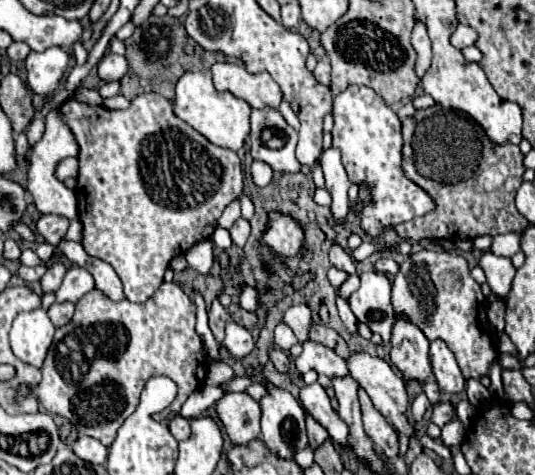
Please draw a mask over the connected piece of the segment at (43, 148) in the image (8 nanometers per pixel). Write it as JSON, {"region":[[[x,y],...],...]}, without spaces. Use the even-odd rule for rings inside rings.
{"region":[[[60,105],[52,107],[50,113],[46,115],[46,131],[42,139],[30,149],[30,167],[28,167],[28,193],[34,199],[34,205],[40,213],[54,213],[54,215],[64,215],[68,219],[78,217],[78,201],[72,189],[68,189],[62,181],[56,179],[56,167],[62,159],[67,157],[77,157],[79,146],[76,143],[70,127],[66,121],[62,121]]]}

